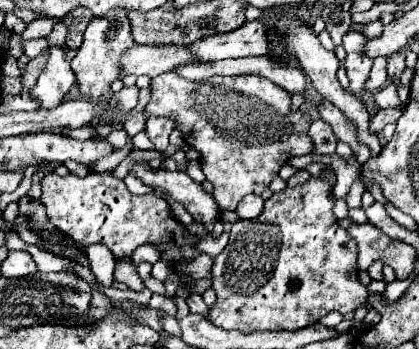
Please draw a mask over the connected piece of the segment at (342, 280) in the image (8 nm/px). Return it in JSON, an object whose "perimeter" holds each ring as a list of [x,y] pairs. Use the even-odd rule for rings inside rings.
{"perimeter":[[[328,166],[320,176],[310,176],[306,184],[296,188],[286,188],[282,192],[272,194],[264,202],[262,214],[256,218],[262,226],[272,226],[278,232],[268,230],[242,230],[242,220],[234,222],[230,230],[228,246],[214,258],[212,266],[212,288],[216,290],[216,304],[210,308],[210,322],[224,330],[300,330],[332,310],[340,314],[350,314],[358,306],[366,304],[368,290],[358,280],[356,266],[356,242],[350,234],[338,224],[334,216],[334,198],[332,198],[332,182],[334,170]]]}

